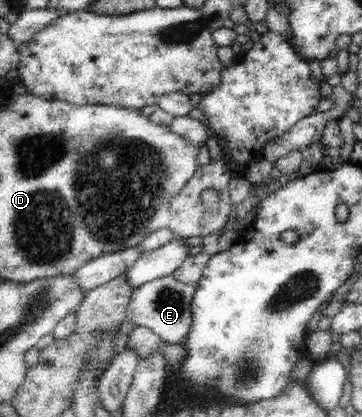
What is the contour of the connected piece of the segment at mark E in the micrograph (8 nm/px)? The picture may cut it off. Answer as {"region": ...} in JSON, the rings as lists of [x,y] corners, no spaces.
{"region":[[[173,275],[161,277],[134,288],[128,307],[127,319],[135,326],[152,330],[169,344],[182,344],[192,323],[192,298],[196,287],[179,282]]]}

